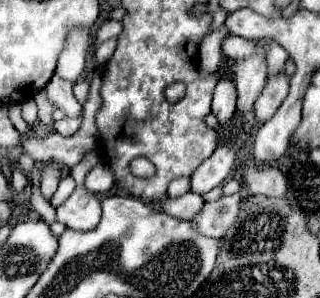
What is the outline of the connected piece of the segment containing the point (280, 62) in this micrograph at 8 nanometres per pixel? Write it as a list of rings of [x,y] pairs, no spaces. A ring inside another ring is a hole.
[[[267,39],[263,43],[263,51],[265,51],[265,57],[267,57],[267,69],[269,69],[267,77],[279,75],[285,69],[289,53],[281,45],[277,45],[277,41],[273,41],[273,39]]]

